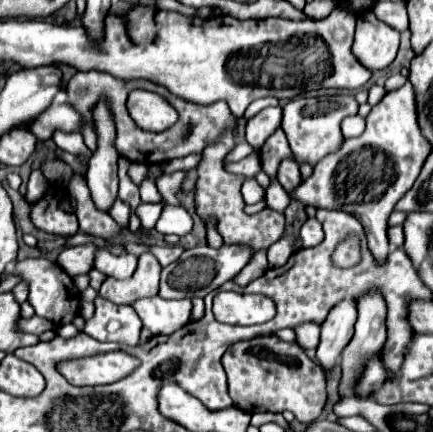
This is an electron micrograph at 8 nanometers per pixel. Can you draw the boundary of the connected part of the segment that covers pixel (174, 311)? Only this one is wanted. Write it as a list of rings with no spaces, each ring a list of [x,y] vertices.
[[[152,296],[152,298],[136,300],[132,306],[142,318],[144,328],[148,328],[154,336],[176,332],[178,328],[190,322],[190,314],[192,314],[192,302],[188,298],[164,300],[160,296]]]

